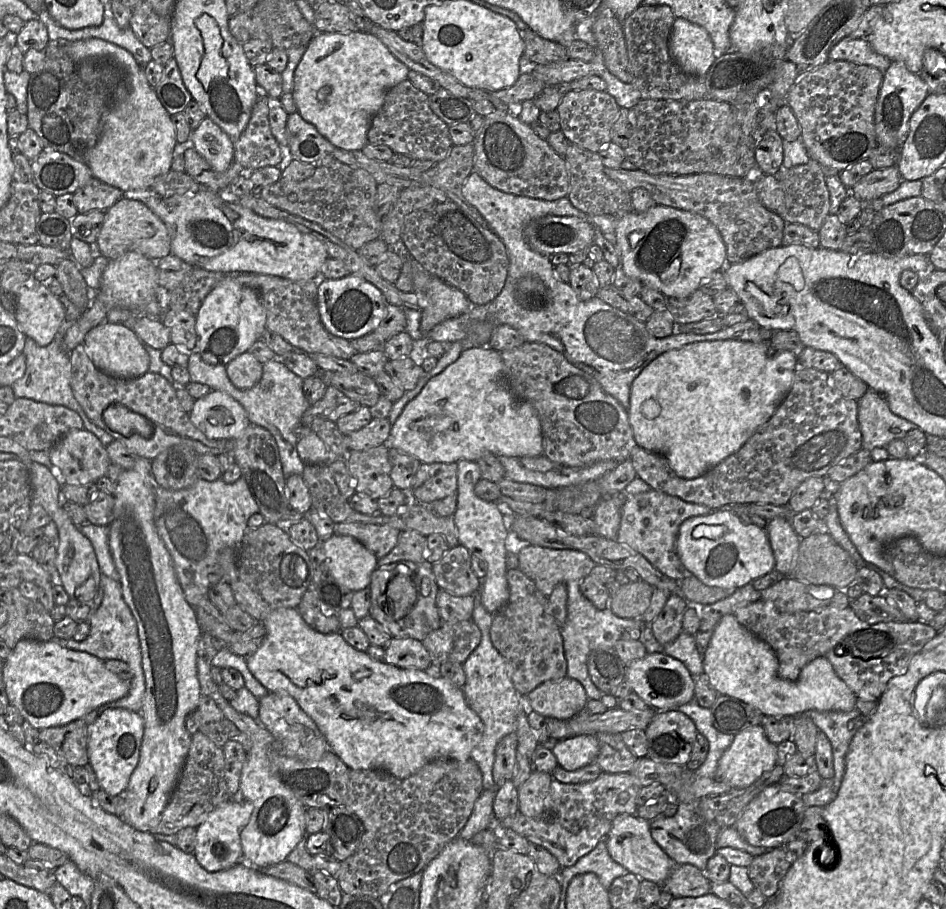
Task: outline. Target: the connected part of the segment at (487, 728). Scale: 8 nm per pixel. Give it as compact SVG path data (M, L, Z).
M479 594L473 596L474 610L471 620L481 632L481 641L462 664L465 673L462 690L468 706L478 715L484 726L482 737L472 749L470 759L477 764L481 771L483 790L495 790L496 785L492 777L495 749L504 736L516 733L516 720L521 711L522 697L514 687L504 658L491 642L490 628L493 615L483 607Z

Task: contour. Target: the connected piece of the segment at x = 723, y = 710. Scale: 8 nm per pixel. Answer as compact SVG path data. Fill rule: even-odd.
M718 694L710 707L713 726L735 736L748 727L762 725L764 714L755 707L730 696Z

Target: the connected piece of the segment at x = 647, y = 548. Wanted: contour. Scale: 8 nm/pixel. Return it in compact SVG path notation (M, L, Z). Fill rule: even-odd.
M656 490L630 495L626 497L621 507L621 521L616 541L641 554L653 567L663 574L676 581L681 581L684 578L685 568L677 554L677 537L680 525L690 517L707 515L713 511L717 510L711 510L702 504L689 503L679 497L670 496Z

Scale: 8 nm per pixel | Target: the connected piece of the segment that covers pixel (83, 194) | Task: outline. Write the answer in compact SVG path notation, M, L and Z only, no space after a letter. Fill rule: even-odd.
M93 177L73 195L78 213L84 214L95 209L106 211L124 196L124 192Z

